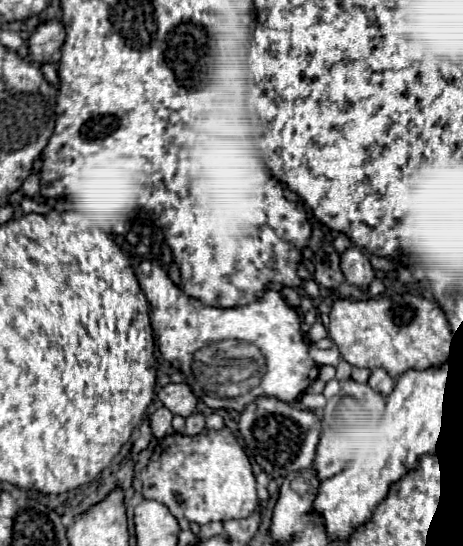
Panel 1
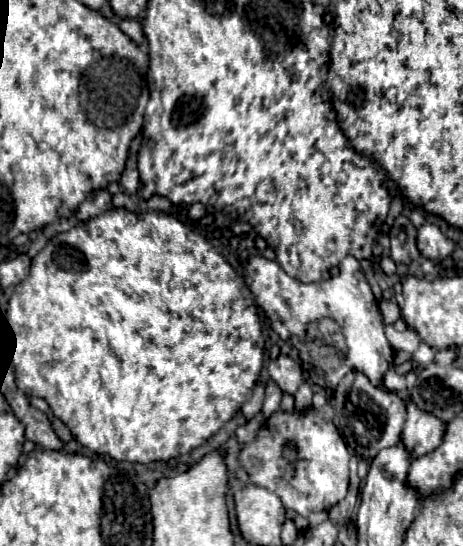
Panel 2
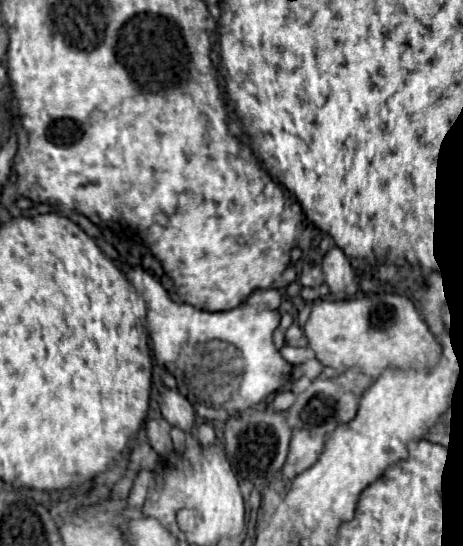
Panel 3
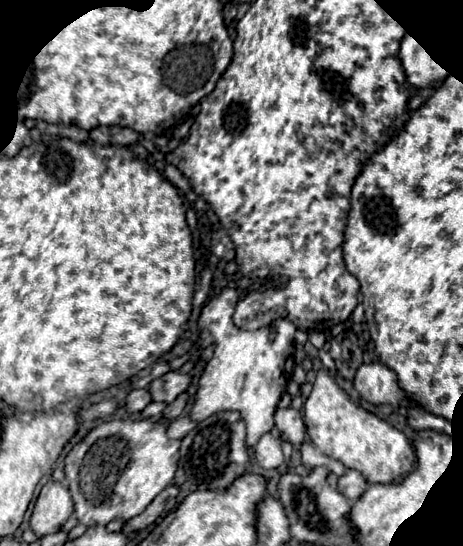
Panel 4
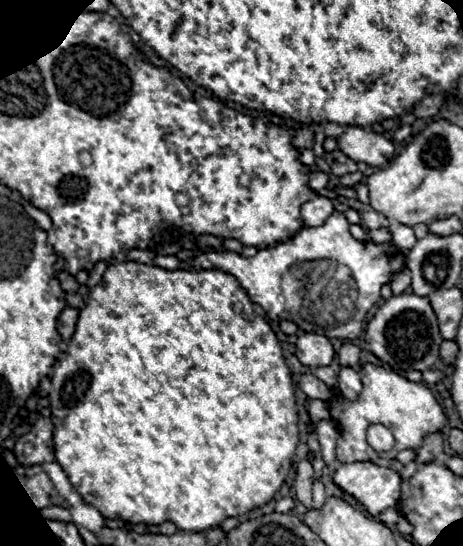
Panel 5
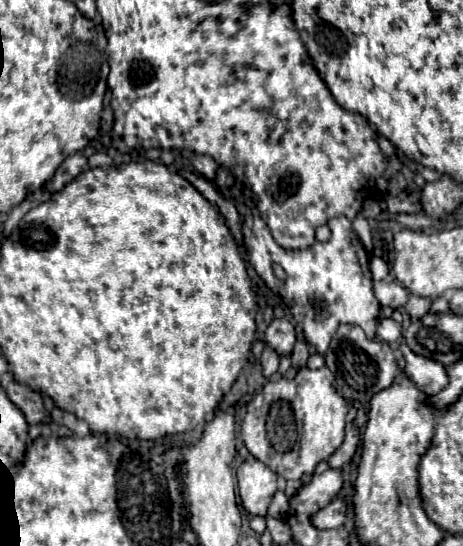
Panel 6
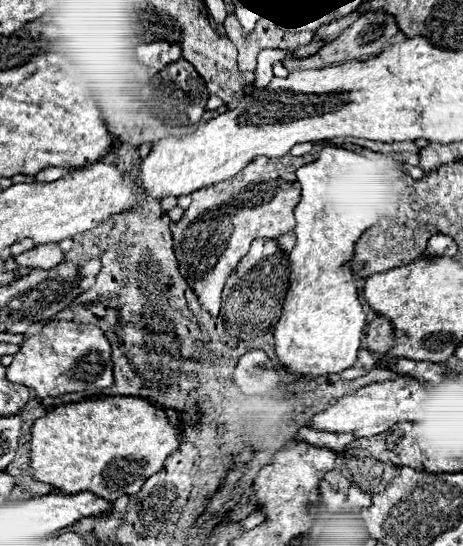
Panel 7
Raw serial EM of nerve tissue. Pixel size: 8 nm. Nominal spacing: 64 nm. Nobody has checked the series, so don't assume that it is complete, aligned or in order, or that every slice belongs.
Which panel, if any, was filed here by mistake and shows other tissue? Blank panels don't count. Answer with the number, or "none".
7

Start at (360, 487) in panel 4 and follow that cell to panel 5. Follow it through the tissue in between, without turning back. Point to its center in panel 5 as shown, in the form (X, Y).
(451, 225)

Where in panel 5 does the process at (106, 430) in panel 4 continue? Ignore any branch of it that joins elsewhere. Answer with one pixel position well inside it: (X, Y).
(413, 410)

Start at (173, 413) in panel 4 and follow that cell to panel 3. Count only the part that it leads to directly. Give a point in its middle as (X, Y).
(193, 450)

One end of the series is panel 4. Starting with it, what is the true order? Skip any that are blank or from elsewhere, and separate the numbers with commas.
4, 6, 2, 1, 3, 5

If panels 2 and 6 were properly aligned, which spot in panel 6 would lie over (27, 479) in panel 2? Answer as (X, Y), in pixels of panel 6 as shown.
(34, 469)

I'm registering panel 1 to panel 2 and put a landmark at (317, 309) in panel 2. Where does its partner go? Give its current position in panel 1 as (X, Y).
(219, 335)

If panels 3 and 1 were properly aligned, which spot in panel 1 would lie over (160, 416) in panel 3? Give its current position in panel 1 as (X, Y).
(162, 408)

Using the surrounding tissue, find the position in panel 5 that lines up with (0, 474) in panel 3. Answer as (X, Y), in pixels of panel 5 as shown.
(222, 513)

